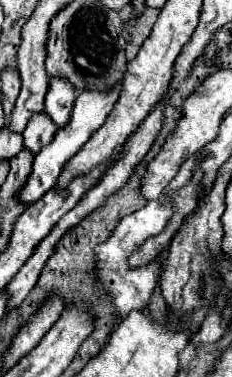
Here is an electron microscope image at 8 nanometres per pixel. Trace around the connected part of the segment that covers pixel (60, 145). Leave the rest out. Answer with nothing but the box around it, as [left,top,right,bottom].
[19,87,121,203]

